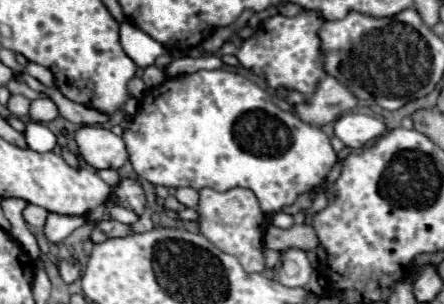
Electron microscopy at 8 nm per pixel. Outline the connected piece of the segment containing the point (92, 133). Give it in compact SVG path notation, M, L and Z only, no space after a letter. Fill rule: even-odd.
M83 125L75 141L83 159L95 169L121 169L129 161L125 141L101 125Z

